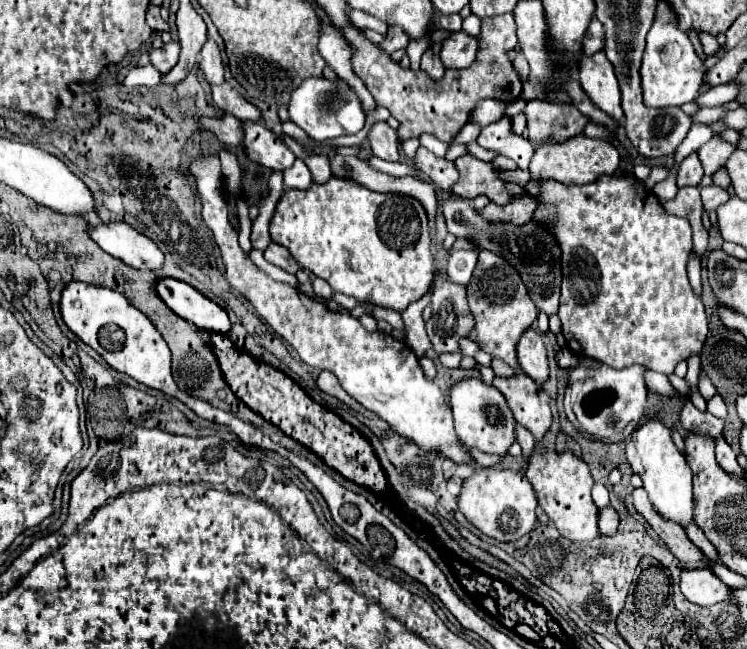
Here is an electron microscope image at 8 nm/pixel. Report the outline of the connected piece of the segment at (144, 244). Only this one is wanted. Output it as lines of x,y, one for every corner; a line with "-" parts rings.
100,223
90,229
90,237
112,257
140,271
158,271
164,267
164,253
158,245
138,233
128,223

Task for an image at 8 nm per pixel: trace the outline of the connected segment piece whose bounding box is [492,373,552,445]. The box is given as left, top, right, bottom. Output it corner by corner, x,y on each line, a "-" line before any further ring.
516,373
510,379
496,377
492,385
506,397
516,423
528,427
536,439
536,445
540,445
552,425
550,405
544,391
534,383
534,379
524,373

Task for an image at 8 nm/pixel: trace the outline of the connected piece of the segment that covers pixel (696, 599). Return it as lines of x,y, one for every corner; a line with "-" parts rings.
682,569
680,577
684,597
696,605
708,607
730,599
730,589
708,569

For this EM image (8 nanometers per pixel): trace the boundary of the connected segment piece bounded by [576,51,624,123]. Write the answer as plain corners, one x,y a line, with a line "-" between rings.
598,51
594,55
580,55
576,67
580,85
586,95
596,103
596,107
622,123
624,111
620,107
620,87
614,75
614,67
606,59
604,51

